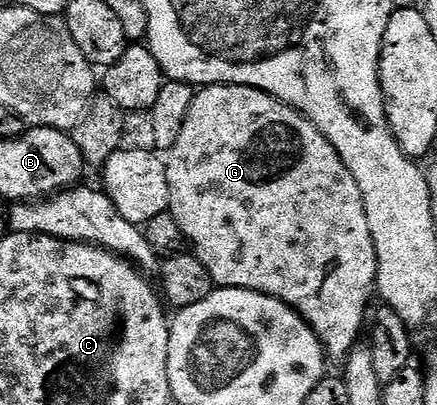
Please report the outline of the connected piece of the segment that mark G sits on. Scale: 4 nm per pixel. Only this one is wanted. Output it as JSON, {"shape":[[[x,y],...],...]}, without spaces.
{"shape":[[[206,85],[197,92],[194,103],[190,103],[190,111],[186,115],[186,124],[182,126],[182,131],[178,135],[178,143],[174,143],[174,147],[167,150],[166,164],[170,183],[168,208],[174,219],[178,219],[178,227],[182,227],[182,235],[188,241],[191,252],[200,260],[202,267],[210,271],[213,282],[225,289],[249,289],[268,293],[271,297],[286,302],[310,326],[314,335],[318,335],[329,358],[347,358],[365,332],[366,318],[370,313],[368,304],[371,303],[372,297],[374,301],[376,248],[374,235],[370,235],[370,223],[366,219],[362,191],[358,191],[354,175],[350,175],[338,151],[314,128],[312,122],[303,117],[297,109],[291,109],[289,105],[282,103],[277,97],[270,96],[269,93],[263,93],[261,89],[251,89],[245,85]]]}

